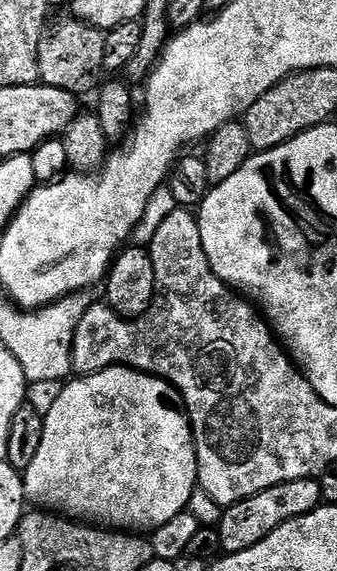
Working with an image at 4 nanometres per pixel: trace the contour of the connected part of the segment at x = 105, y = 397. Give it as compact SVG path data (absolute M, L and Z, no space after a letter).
M116 366L91 375L74 377L65 384L63 393L52 406L43 421L43 437L36 457L24 471L27 500L35 508L57 513L63 517L73 517L77 522L93 525L103 529L117 529L123 533L153 533L167 525L172 517L185 512L190 506L192 493L198 487L198 454L194 444L194 429L190 426L190 415L186 411L186 403L182 394L156 375L148 375L145 371L135 371L133 367Z

